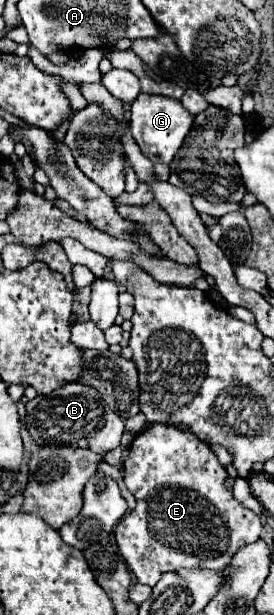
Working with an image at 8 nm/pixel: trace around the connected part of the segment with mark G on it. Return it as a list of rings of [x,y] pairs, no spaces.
[[[138,94],[138,98],[130,106],[130,132],[140,146],[142,154],[152,160],[154,164],[170,164],[176,156],[178,148],[182,146],[190,126],[192,126],[192,114],[182,108],[178,100],[162,98],[156,94]]]

